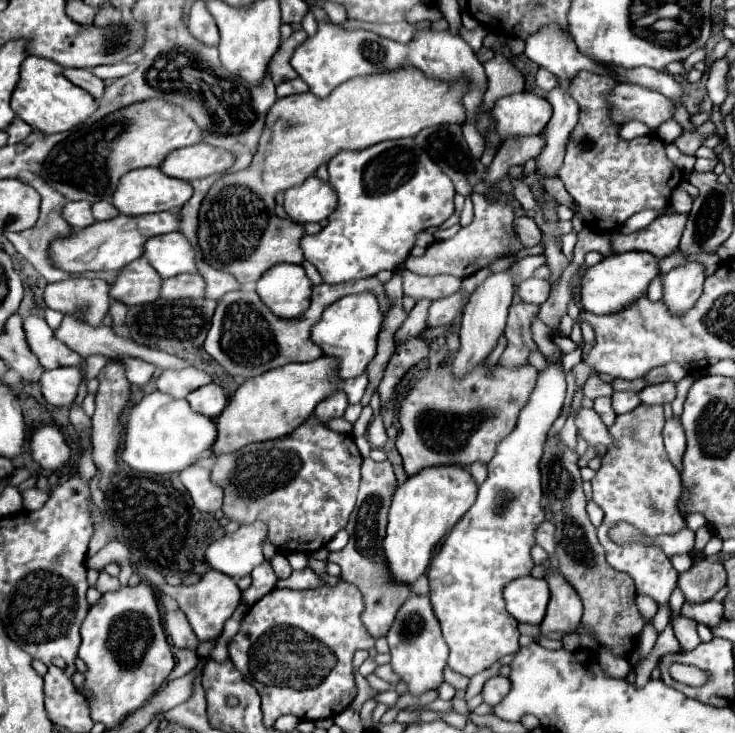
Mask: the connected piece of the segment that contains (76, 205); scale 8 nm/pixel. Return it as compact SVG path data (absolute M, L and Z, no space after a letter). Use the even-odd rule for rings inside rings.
M82 200L82 202L68 202L64 206L64 212L62 212L64 220L74 228L74 230L80 230L80 228L86 228L90 224L96 222L96 218L92 216L92 204Z

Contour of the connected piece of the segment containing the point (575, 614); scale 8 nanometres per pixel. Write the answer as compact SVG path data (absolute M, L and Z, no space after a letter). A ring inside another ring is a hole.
M552 562L552 570L546 574L552 598L550 598L546 616L540 624L542 636L550 632L572 634L578 630L580 618L582 618L582 602L578 600L578 594L570 588L570 584L568 586L564 584L562 576L554 572L556 572L556 564Z

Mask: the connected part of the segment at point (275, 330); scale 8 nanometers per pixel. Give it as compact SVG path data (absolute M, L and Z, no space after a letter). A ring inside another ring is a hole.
M362 278L362 280L350 280L350 282L340 282L340 284L320 284L314 286L312 292L312 306L298 316L296 320L286 320L278 318L270 312L270 308L260 300L256 290L234 290L222 296L218 302L218 308L212 316L212 326L210 332L204 340L204 350L230 374L230 376L242 376L242 378L254 378L260 376L272 368L290 364L290 362L310 362L322 356L322 350L310 342L310 326L314 326L324 308L334 304L346 294L358 294L364 290L372 290L380 298L382 312L388 312L390 302L384 296L384 286L380 284L378 278ZM234 340L244 340L244 346L238 348L232 344Z

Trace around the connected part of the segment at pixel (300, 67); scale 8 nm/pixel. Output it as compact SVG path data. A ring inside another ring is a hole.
M318 22L318 30L314 36L308 36L292 54L290 64L298 72L298 76L310 86L310 92L318 98L326 98L336 86L342 82L366 76L396 70L406 64L406 48L394 40L382 38L368 30L346 30L332 22Z

